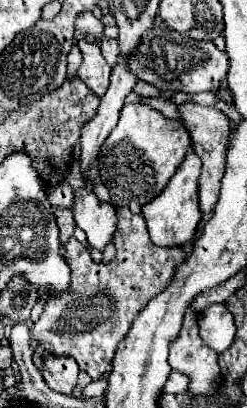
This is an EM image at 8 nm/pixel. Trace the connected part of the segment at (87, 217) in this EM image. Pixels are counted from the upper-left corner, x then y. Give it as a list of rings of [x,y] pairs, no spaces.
[[[77,189],[73,199],[73,217],[79,229],[87,233],[91,247],[103,251],[115,233],[115,209],[111,203],[101,203],[93,191]]]

